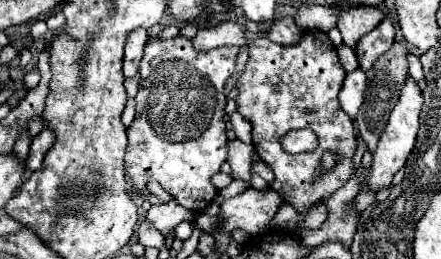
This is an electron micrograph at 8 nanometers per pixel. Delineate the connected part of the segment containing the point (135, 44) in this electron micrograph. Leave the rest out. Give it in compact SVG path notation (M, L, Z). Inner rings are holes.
M136 28L128 34L126 48L124 48L124 76L130 78L136 74L140 60L144 56L144 46L148 40L148 32L144 28Z

